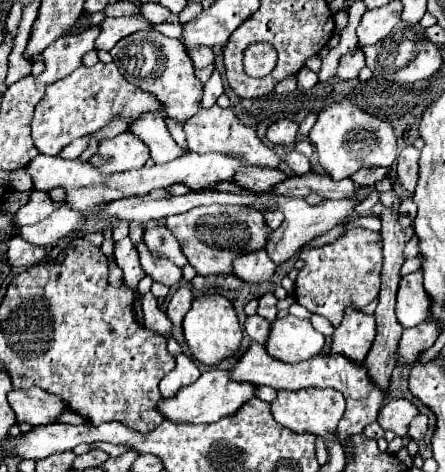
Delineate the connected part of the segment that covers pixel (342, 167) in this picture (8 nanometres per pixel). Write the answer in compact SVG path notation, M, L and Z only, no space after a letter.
M349 100L333 102L317 114L317 122L309 132L309 140L317 150L321 168L335 180L349 178L363 166L389 168L397 158L397 138L393 126L373 114L363 112Z

